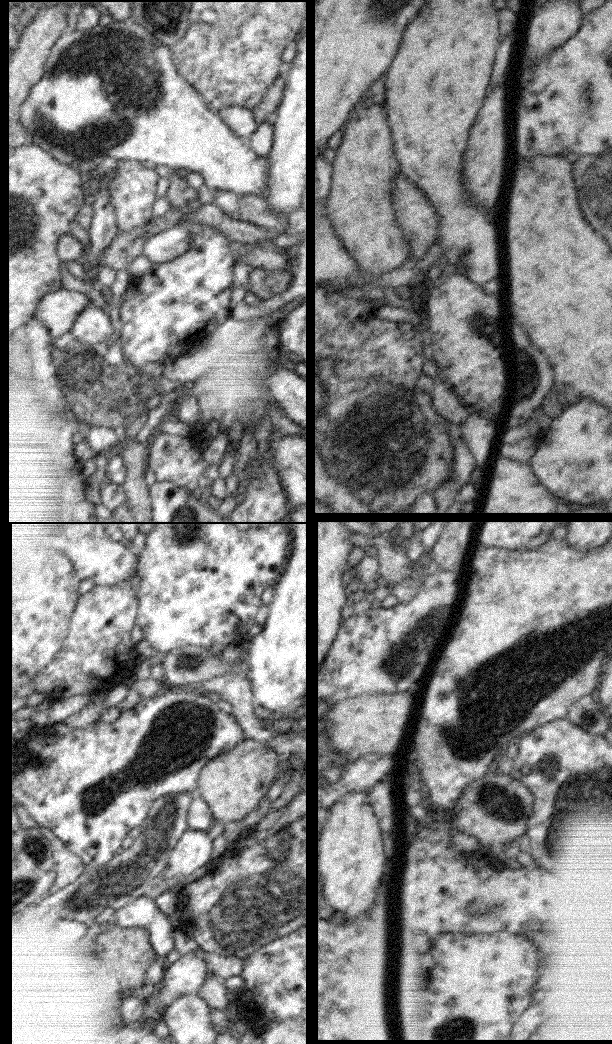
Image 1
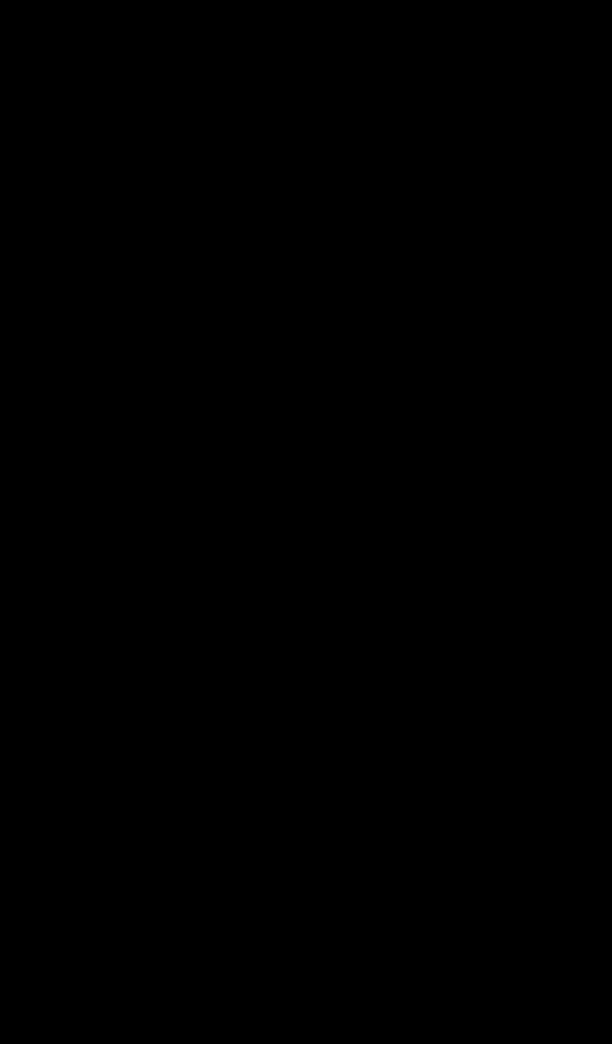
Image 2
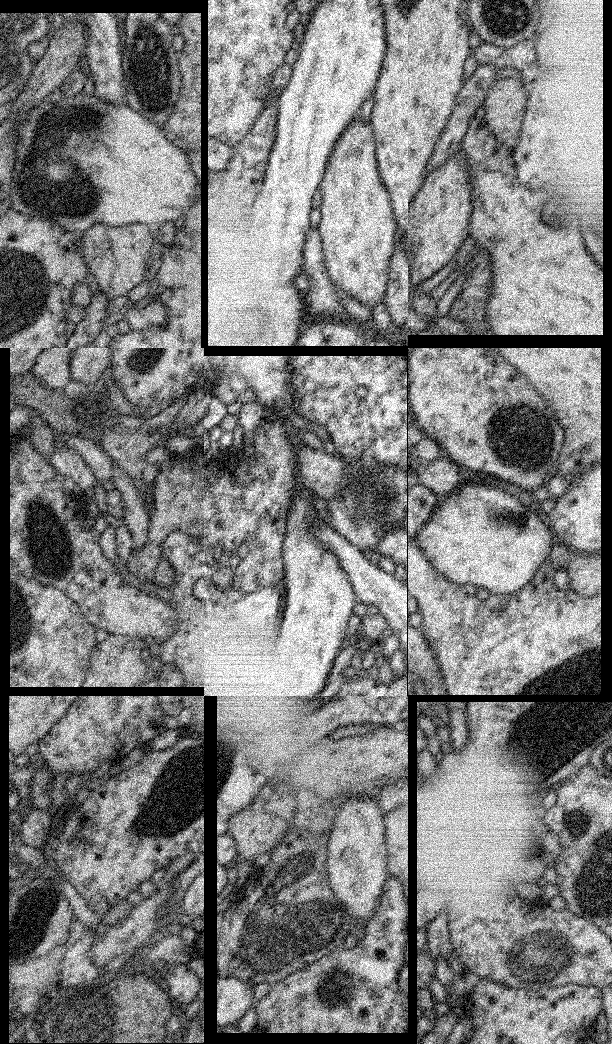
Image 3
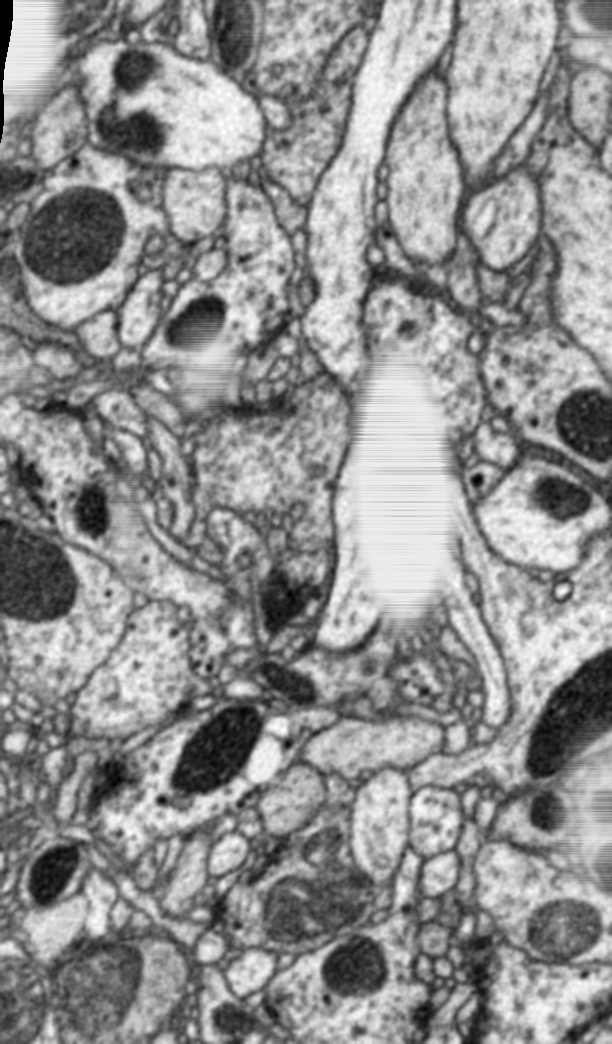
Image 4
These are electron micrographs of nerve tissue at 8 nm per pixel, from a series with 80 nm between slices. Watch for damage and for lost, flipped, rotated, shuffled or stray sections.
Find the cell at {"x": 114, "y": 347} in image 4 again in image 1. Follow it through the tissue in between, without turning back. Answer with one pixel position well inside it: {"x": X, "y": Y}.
{"x": 58, "y": 311}

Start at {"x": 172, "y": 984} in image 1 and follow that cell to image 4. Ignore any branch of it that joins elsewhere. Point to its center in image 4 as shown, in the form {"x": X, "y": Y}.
{"x": 248, "y": 973}

